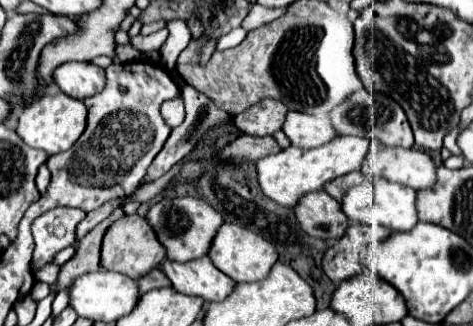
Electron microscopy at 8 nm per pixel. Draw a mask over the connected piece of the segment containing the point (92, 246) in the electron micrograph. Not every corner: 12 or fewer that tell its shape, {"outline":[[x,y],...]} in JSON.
{"outline":[[121,209],[77,241],[75,255],[61,267],[51,293],[63,291],[71,279],[101,269],[101,239]]}

